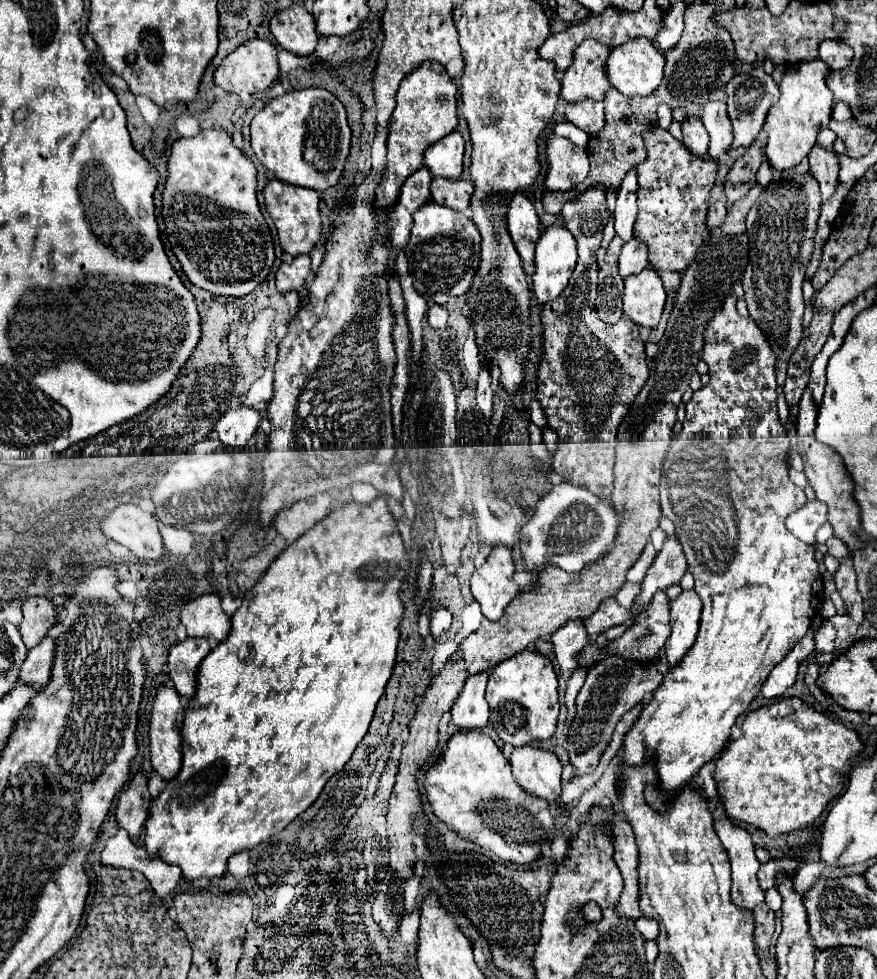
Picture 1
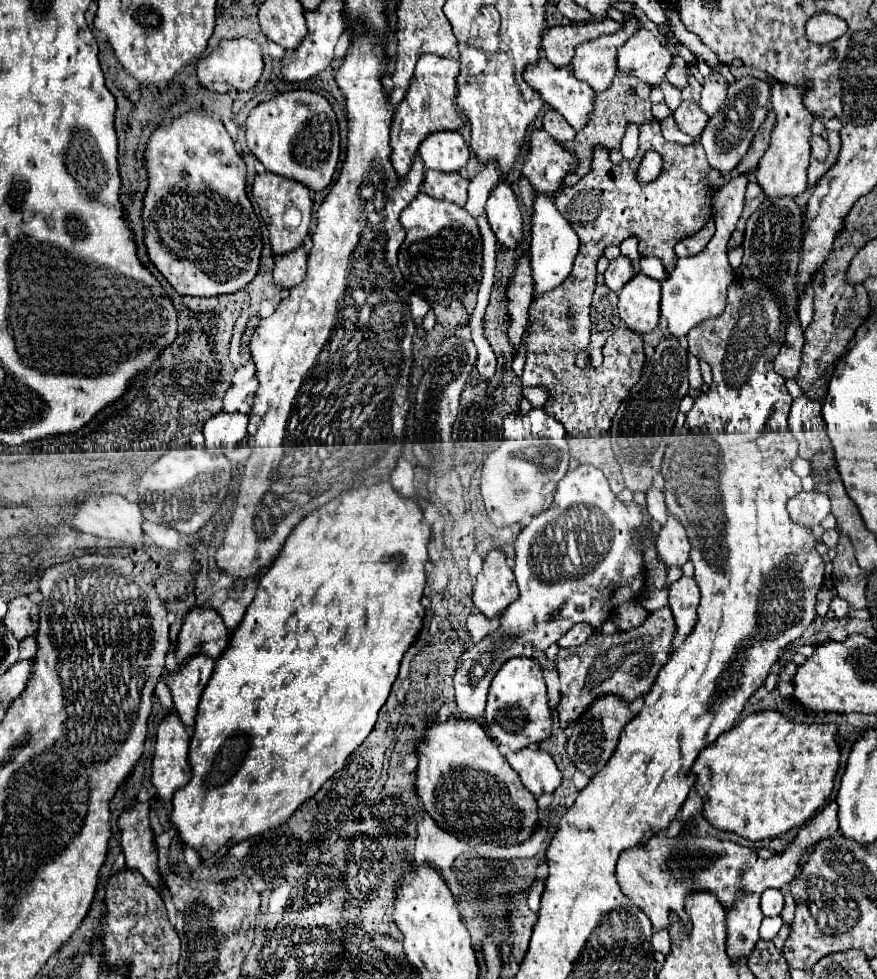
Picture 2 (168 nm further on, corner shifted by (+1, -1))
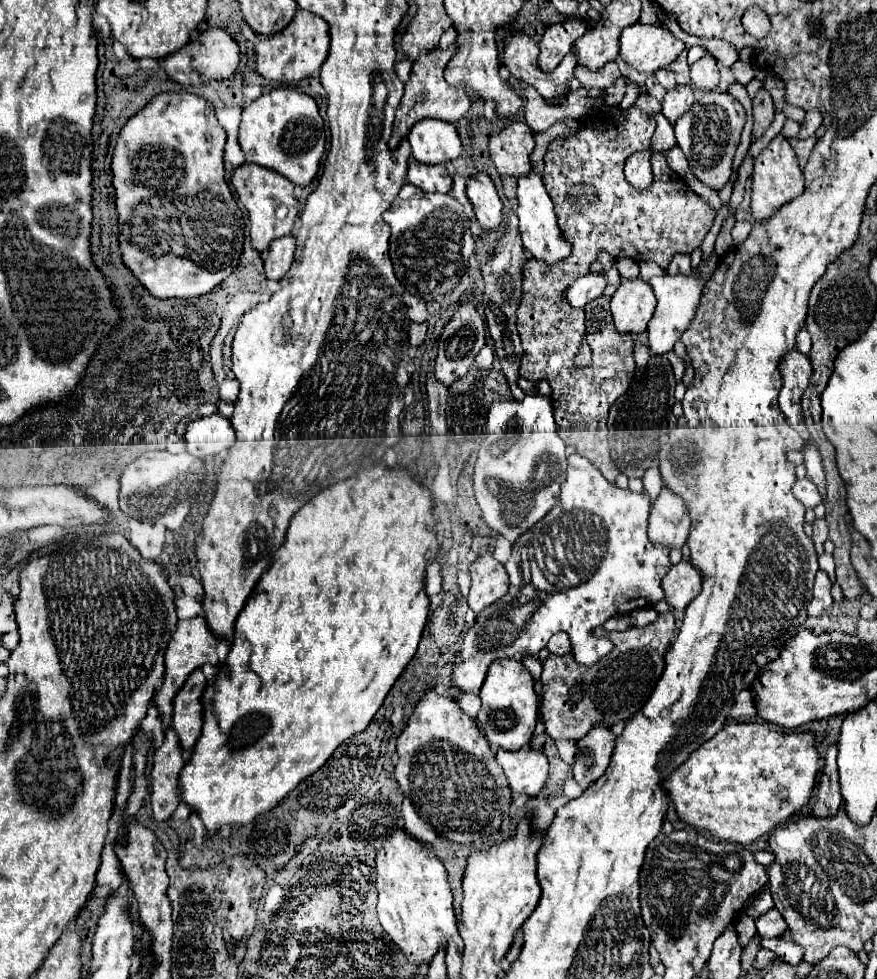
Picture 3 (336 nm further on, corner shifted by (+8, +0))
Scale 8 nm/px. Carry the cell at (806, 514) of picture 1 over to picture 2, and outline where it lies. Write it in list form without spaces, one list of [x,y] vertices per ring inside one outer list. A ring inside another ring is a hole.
[[[800,491],[788,501],[788,513],[798,521],[798,525],[820,525],[830,513],[830,499],[820,491]]]

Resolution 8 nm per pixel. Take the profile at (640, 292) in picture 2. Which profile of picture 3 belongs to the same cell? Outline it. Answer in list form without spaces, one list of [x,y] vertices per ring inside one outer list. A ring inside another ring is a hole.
[[[641,278],[623,280],[617,292],[611,296],[611,314],[619,332],[645,332],[653,310],[655,294],[651,292],[651,286]]]

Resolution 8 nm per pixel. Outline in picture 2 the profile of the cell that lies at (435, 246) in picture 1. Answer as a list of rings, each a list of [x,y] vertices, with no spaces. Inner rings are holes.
[[[418,193],[416,199],[400,213],[400,223],[406,231],[406,239],[398,251],[398,267],[404,279],[412,285],[412,291],[428,301],[432,309],[448,307],[454,299],[462,299],[472,289],[478,273],[482,271],[482,237],[474,217],[460,205]]]

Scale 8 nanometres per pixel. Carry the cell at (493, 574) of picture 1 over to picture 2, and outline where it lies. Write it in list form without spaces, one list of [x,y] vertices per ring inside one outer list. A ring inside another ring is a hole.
[[[490,551],[484,559],[484,567],[476,577],[474,605],[488,619],[498,617],[506,607],[518,599],[518,587],[512,569],[506,565],[502,551]]]

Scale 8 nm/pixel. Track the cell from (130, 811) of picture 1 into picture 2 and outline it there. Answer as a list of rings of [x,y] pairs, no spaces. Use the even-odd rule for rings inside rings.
[[[136,803],[120,815],[120,849],[126,855],[126,867],[140,871],[154,889],[160,889],[164,881],[158,867],[158,853],[154,853],[154,831],[148,811],[148,803]]]

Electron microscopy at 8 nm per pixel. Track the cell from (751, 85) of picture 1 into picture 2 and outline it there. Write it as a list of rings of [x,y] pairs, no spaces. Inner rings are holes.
[[[742,77],[734,85],[728,87],[728,95],[726,95],[722,109],[710,117],[710,121],[706,123],[706,127],[698,139],[700,145],[704,147],[706,159],[712,169],[718,169],[722,175],[736,169],[740,159],[746,155],[754,133],[766,119],[768,99],[770,99],[770,85],[766,81],[754,79],[754,77]]]

